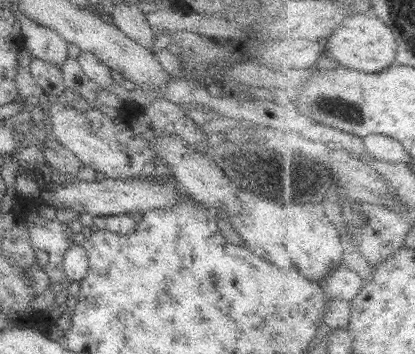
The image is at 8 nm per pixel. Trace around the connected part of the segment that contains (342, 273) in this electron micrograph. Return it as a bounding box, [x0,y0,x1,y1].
[321,266,366,300]

